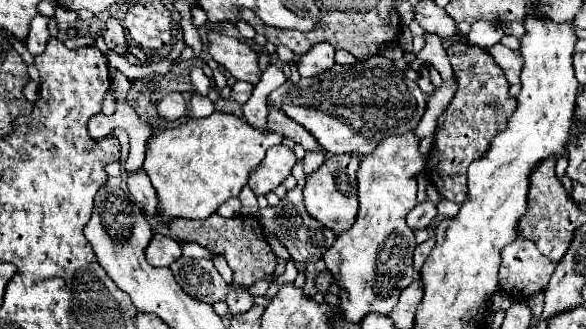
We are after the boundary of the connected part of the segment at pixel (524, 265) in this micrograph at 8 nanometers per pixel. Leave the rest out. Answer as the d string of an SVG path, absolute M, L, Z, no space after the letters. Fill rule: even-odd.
M517 239L501 253L499 287L517 301L529 299L529 295L547 289L547 281L555 271L555 263L531 243L533 241Z

